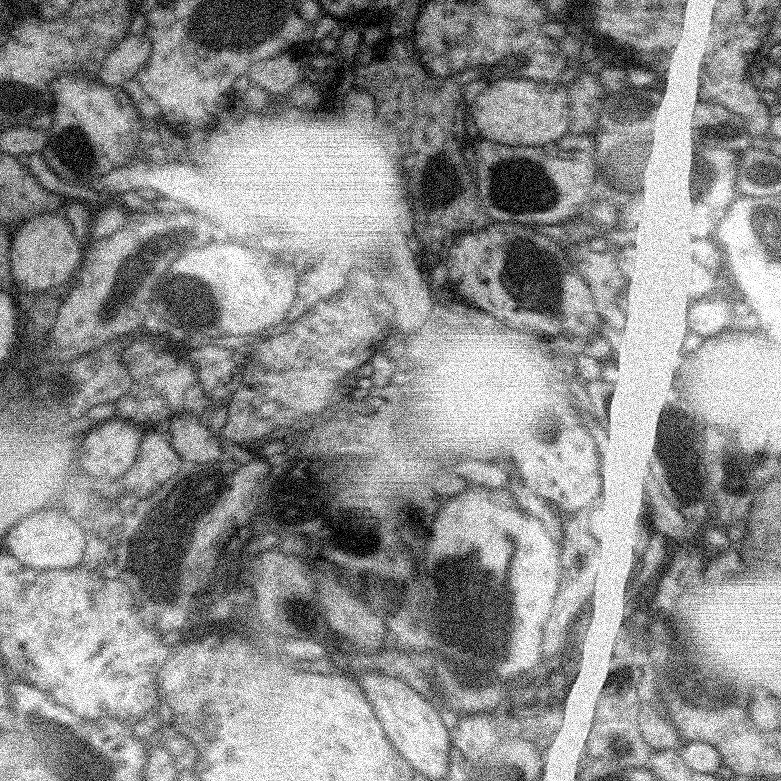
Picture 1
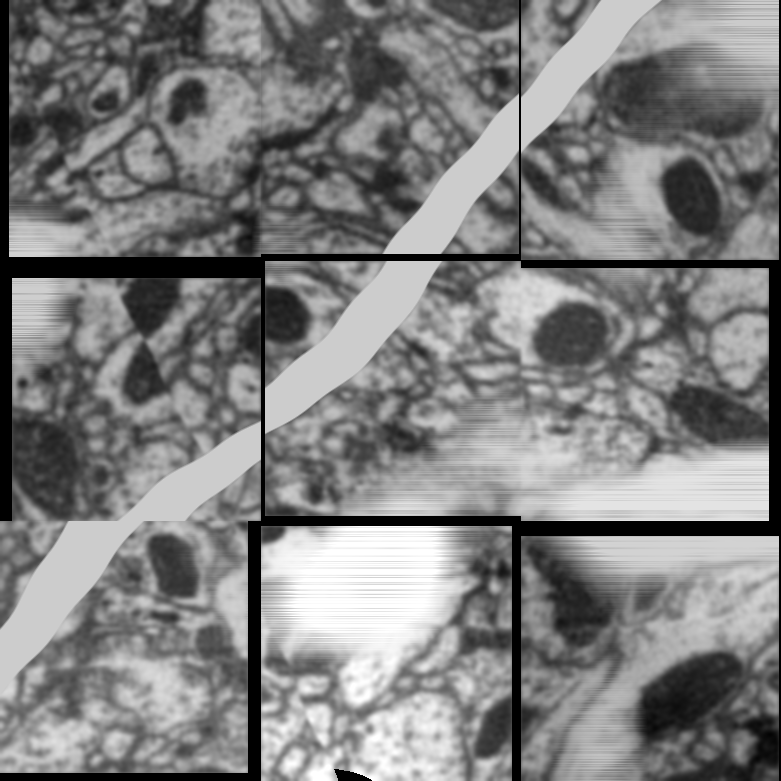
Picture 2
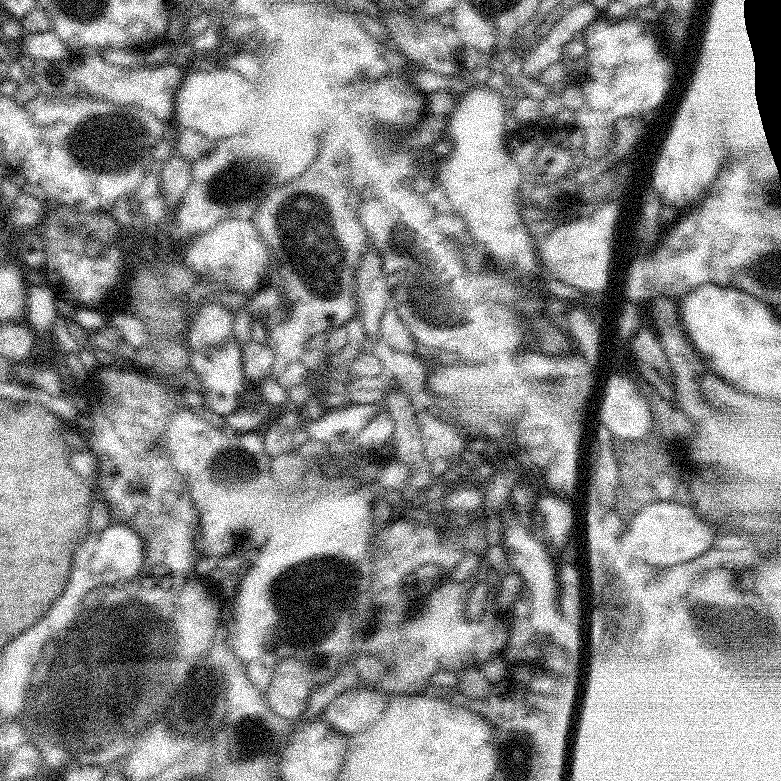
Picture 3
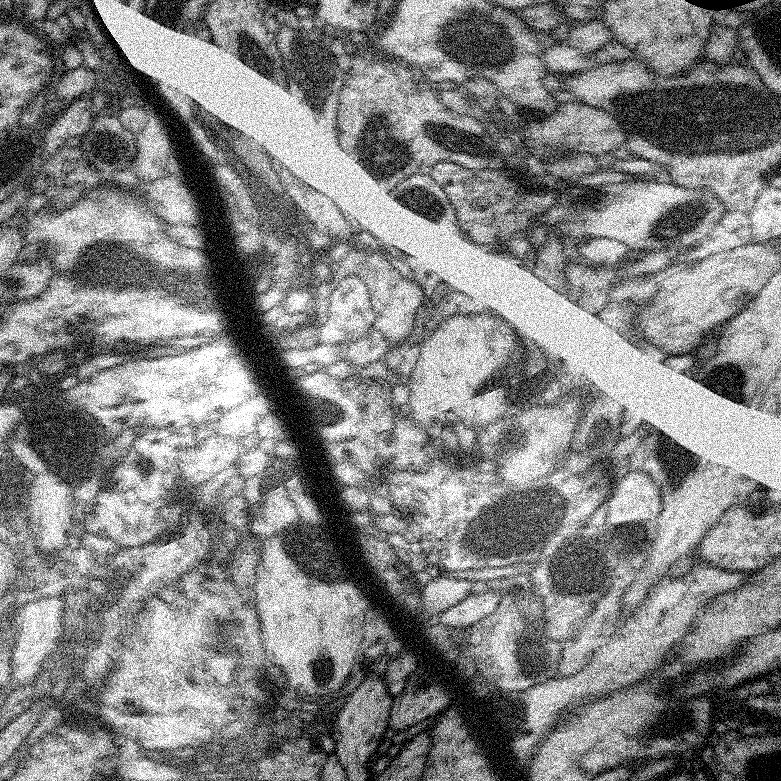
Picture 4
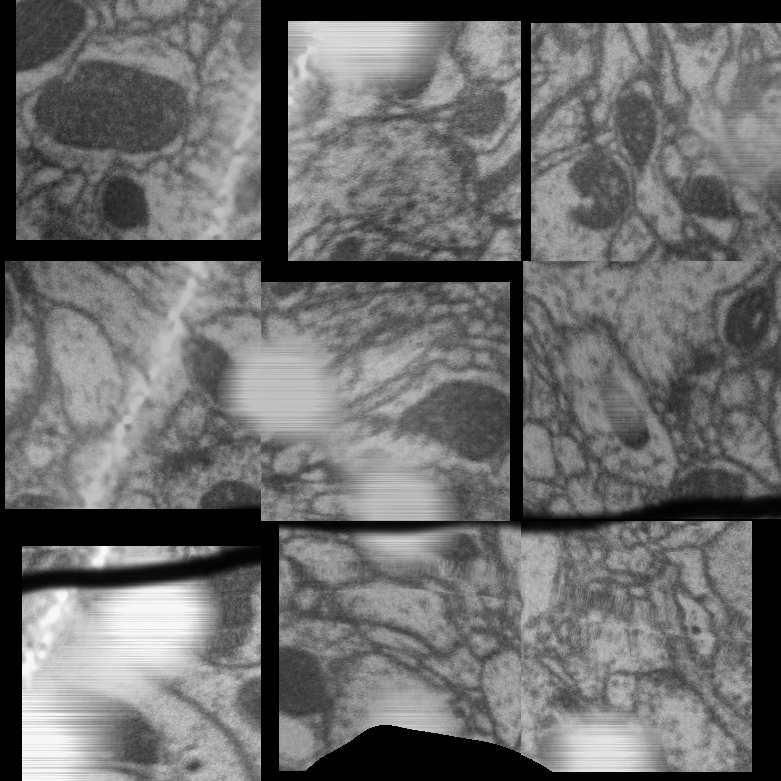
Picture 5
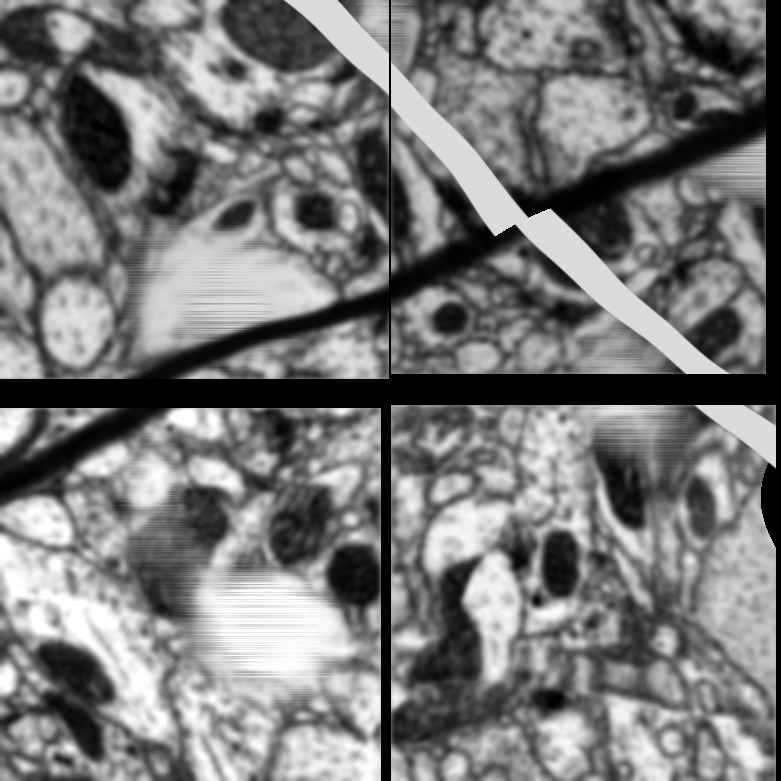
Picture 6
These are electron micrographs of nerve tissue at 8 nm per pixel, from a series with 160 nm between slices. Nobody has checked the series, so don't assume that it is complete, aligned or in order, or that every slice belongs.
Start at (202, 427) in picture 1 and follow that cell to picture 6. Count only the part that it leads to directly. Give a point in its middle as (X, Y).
(207, 470)

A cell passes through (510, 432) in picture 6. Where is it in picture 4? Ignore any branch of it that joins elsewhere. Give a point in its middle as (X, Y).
(167, 704)

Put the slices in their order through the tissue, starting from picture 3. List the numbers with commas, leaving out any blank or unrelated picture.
3, 1, 6, 2, 5, 4

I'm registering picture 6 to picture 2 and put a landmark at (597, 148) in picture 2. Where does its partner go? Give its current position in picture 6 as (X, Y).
(199, 138)

